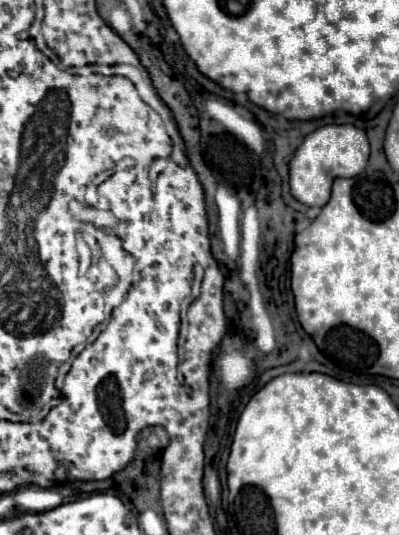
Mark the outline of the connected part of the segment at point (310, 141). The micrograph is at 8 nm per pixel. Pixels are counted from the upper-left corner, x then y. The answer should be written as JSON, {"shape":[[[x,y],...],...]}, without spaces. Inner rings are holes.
{"shape":[[[325,125],[305,137],[289,163],[291,193],[303,205],[323,207],[331,197],[331,183],[337,177],[359,175],[369,161],[369,141],[363,129],[355,125]]]}

